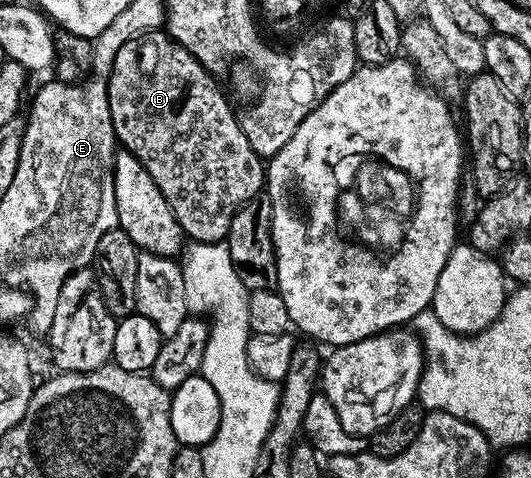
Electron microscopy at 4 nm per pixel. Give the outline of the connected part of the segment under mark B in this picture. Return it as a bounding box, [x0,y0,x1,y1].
[107,29,265,243]

